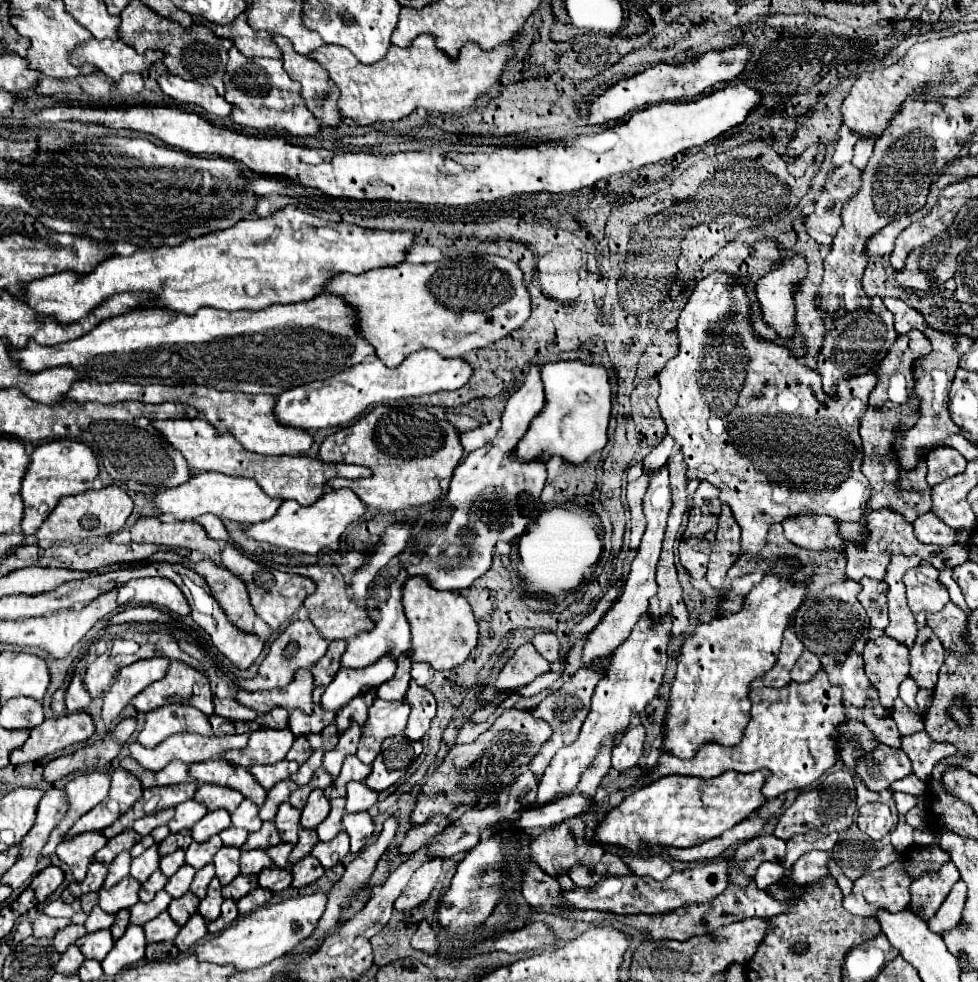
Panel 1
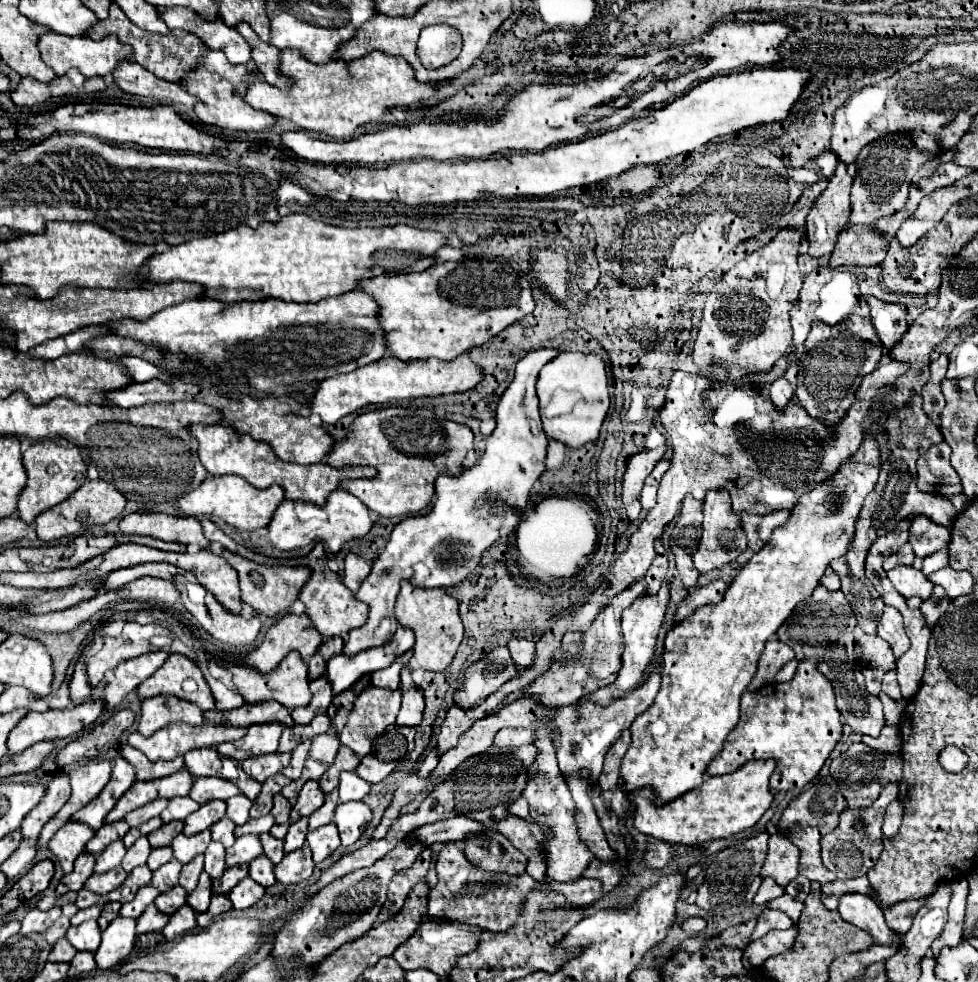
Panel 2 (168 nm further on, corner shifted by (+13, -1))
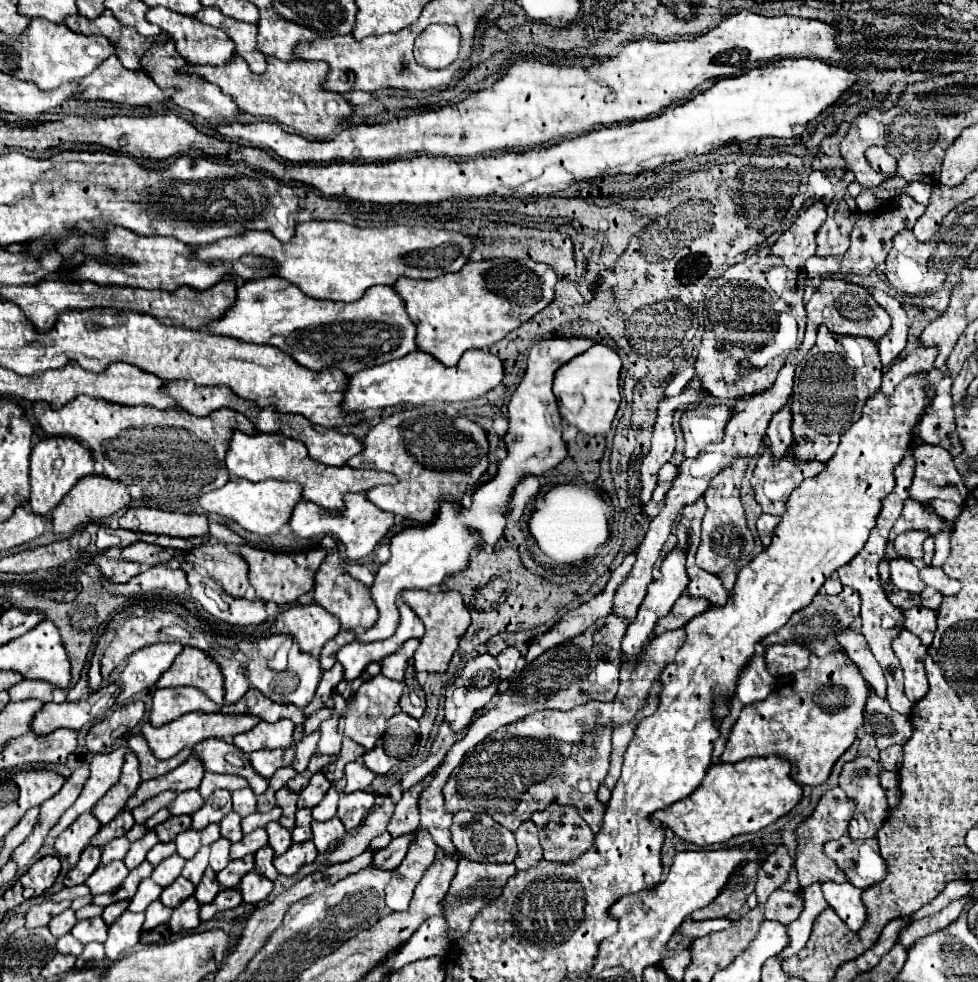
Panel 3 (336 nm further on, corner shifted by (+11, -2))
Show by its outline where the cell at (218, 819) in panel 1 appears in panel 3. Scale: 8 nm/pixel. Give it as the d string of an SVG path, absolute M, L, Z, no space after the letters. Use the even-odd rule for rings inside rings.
M214 791L210 799L204 801L204 805L192 815L192 829L204 829L212 823L220 823L222 817L226 817L232 811L232 797L230 791Z

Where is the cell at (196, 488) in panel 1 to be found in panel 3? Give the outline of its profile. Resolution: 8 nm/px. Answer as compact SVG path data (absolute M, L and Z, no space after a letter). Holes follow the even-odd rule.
M230 479L224 487L202 495L198 503L204 511L228 517L246 531L252 531L256 535L274 535L282 525L288 523L290 511L294 509L294 503L298 503L300 499L302 489L298 483L286 483L286 481L250 483L246 479Z

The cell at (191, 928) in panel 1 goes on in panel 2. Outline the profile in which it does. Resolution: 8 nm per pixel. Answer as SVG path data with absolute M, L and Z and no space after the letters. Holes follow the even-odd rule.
M184 904L170 916L170 922L164 928L164 936L166 940L174 940L194 928L196 928L196 912L188 904Z

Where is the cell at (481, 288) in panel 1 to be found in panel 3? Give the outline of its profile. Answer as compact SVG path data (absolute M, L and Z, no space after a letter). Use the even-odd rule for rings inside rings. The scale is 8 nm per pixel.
M488 259L466 263L458 273L444 273L432 281L402 277L394 291L402 297L408 317L418 321L416 347L444 365L456 365L464 351L492 347L542 311L554 297L554 283L556 273L550 265Z

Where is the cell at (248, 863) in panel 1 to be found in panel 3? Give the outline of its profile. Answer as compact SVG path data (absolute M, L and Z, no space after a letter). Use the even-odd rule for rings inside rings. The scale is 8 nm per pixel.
M256 829L248 835L244 835L238 843L232 843L230 847L230 857L232 859L242 859L246 855L254 855L258 849L268 845L268 835L264 829Z

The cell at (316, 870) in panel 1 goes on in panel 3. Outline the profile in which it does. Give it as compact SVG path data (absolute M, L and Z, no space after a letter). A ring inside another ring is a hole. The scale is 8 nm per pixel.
M306 841L306 843L294 843L284 855L280 857L274 857L274 867L280 875L286 875L286 877L292 877L300 867L304 865L310 865L314 863L318 857L318 851L314 847L312 841Z

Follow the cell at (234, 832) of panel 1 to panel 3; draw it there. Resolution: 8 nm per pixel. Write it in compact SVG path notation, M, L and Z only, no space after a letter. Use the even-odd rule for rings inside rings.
M230 811L230 813L220 821L220 833L222 833L222 837L230 839L232 843L236 843L236 841L240 841L240 839L242 839L240 817L238 817L234 811Z

